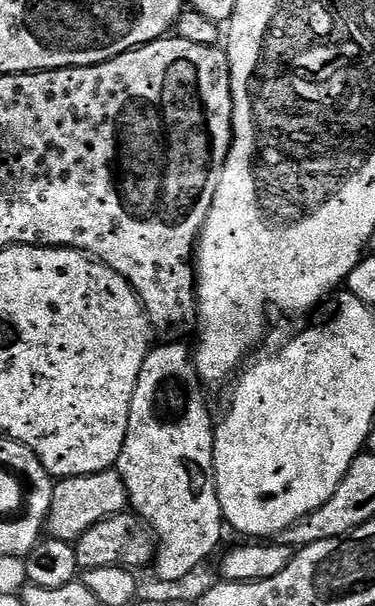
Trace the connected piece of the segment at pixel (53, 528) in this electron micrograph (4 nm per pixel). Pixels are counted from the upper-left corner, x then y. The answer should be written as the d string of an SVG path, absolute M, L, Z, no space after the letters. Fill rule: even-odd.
M115 468L98 471L94 475L74 475L61 477L53 484L52 495L47 500L48 520L46 533L54 541L75 543L94 523L110 519L129 508L126 483L122 483Z

